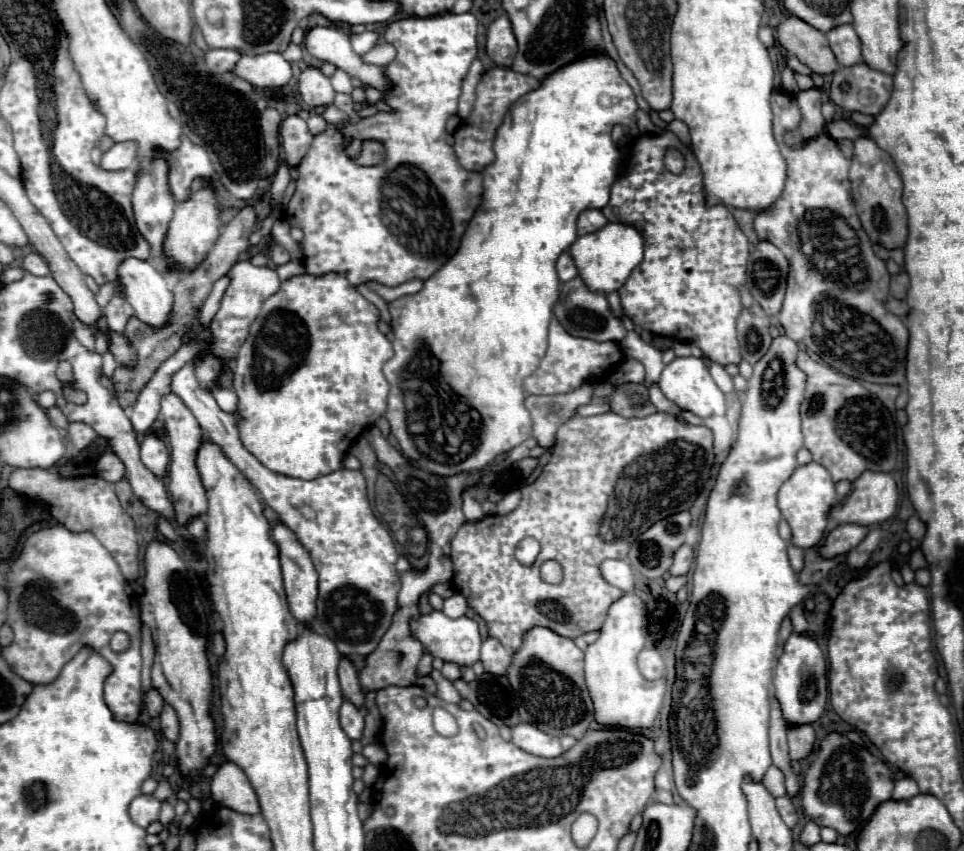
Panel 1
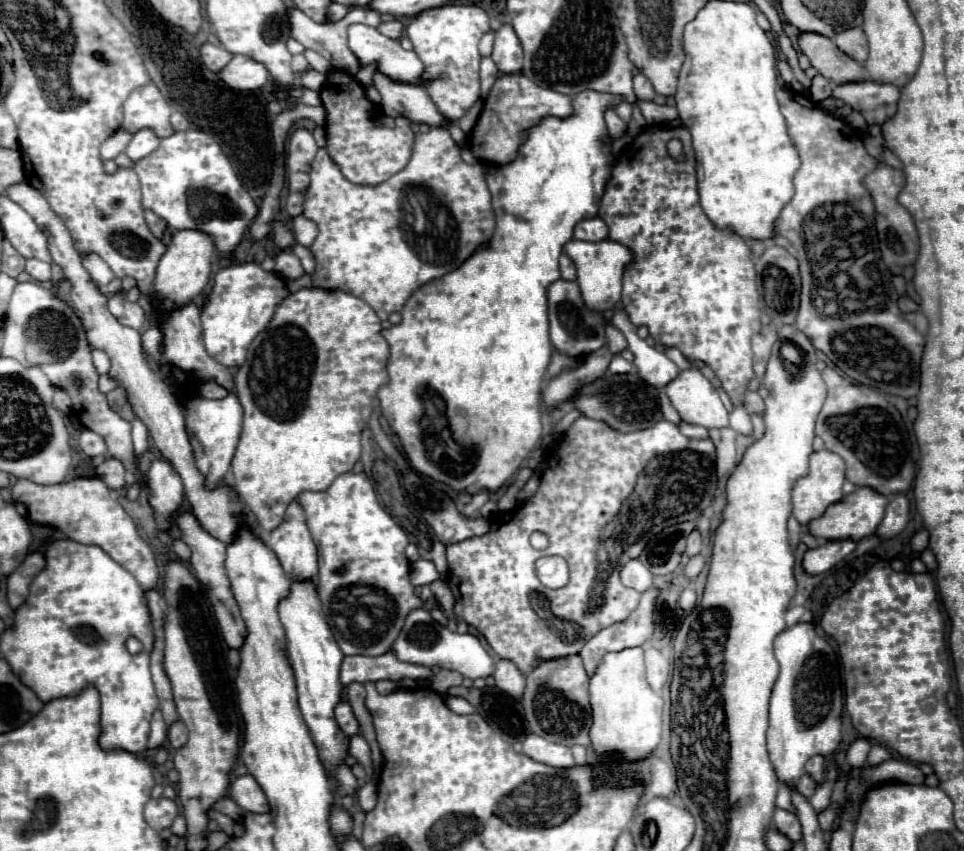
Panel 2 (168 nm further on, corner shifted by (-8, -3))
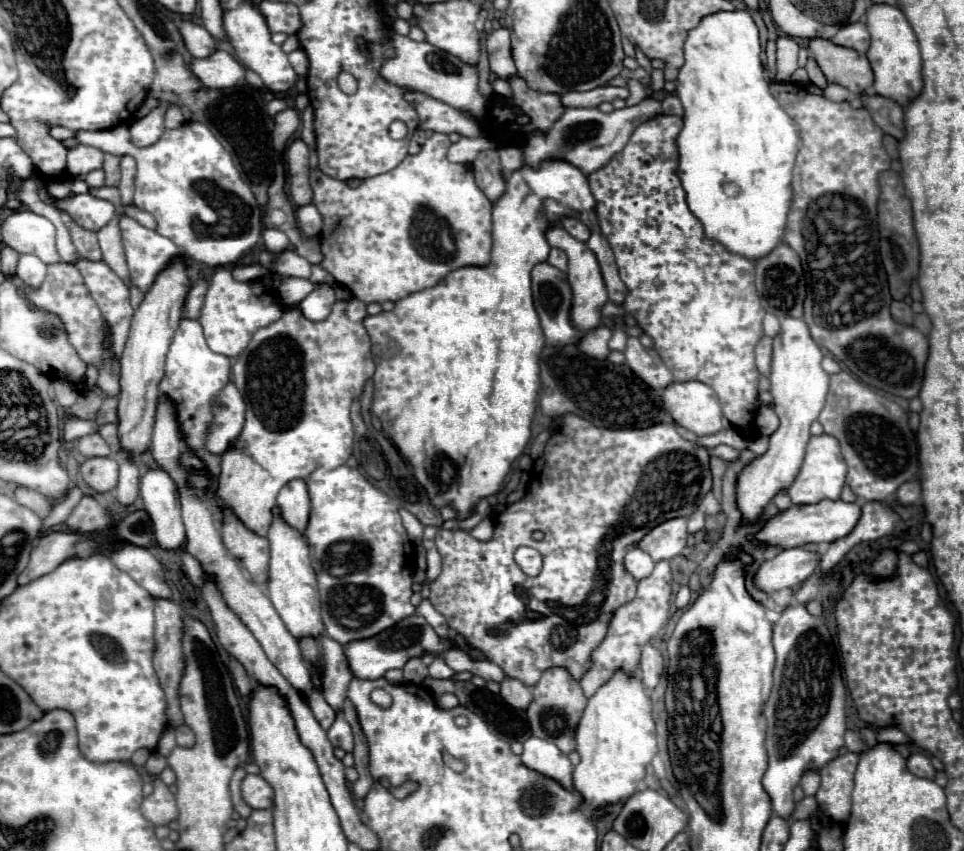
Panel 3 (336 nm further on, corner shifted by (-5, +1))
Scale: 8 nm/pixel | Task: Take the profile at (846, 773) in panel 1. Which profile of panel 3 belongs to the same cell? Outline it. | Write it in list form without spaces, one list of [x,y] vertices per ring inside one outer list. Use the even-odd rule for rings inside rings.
[[[912,753],[906,761],[908,771],[918,775],[918,777],[926,777],[926,779],[934,779],[934,767],[930,765],[928,757],[924,757],[922,753]]]

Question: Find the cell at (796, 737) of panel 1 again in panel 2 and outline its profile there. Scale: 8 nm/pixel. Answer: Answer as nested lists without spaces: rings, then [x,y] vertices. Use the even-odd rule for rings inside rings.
[[[815,755],[815,757],[811,757],[811,759],[807,761],[807,765],[805,765],[805,769],[807,769],[809,777],[817,783],[817,787],[819,787],[819,785],[823,785],[823,781],[825,781],[823,763],[825,763],[825,759],[823,759],[823,757],[819,757],[819,755]]]

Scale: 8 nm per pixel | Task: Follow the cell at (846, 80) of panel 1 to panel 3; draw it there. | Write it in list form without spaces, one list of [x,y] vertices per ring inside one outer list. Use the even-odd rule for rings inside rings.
[[[862,93],[862,105],[870,113],[872,121],[888,135],[904,137],[904,107],[882,95]]]

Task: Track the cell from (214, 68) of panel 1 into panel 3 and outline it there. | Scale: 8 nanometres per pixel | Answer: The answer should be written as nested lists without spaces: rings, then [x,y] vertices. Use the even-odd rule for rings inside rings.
[[[190,21],[180,23],[180,33],[184,37],[184,43],[188,45],[188,51],[196,59],[210,57],[216,51],[212,35],[202,25],[192,25]]]

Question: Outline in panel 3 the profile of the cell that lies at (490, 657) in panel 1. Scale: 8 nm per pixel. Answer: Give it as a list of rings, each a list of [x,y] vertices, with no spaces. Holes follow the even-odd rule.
[[[504,677],[500,681],[500,695],[508,705],[512,705],[516,709],[526,709],[528,701],[532,701],[530,687],[512,677]]]

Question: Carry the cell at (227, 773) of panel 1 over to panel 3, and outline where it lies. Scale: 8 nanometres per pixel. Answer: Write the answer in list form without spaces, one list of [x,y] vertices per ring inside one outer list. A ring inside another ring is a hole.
[[[246,775],[242,781],[242,799],[252,809],[270,809],[274,791],[260,775]]]

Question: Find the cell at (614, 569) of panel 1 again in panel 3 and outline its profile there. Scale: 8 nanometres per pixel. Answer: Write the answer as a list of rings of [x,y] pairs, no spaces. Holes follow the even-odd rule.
[[[634,547],[634,549],[630,549],[630,551],[626,553],[626,557],[624,557],[624,567],[626,567],[626,571],[628,571],[636,581],[640,581],[640,579],[644,579],[644,577],[648,577],[648,575],[652,573],[654,561],[648,557],[648,553],[644,553],[644,551],[640,551],[638,547]]]

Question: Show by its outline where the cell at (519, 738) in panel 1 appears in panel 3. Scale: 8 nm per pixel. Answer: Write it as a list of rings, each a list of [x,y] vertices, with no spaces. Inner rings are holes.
[[[538,737],[526,739],[522,763],[538,773],[544,773],[544,775],[560,781],[566,789],[572,789],[574,767],[570,763],[570,759],[552,741],[538,739]]]

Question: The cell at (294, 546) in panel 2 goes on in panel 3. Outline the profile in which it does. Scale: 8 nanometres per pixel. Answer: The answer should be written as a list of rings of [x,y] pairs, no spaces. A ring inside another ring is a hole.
[[[302,479],[290,481],[278,495],[278,507],[280,517],[300,533],[304,533],[308,525],[308,513],[310,513],[310,499],[306,491],[306,483]]]

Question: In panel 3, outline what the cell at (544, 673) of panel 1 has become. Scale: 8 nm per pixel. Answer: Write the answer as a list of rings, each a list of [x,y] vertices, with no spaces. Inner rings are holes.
[[[550,667],[542,673],[540,681],[536,685],[532,685],[532,695],[534,695],[534,699],[526,709],[532,733],[542,739],[552,739],[564,753],[574,751],[576,749],[574,731],[576,731],[580,717],[584,713],[584,707],[586,707],[586,695],[584,695],[580,683],[570,675],[570,671],[566,667]]]

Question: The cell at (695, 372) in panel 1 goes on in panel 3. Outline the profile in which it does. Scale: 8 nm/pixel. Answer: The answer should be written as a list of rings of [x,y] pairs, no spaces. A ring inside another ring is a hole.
[[[702,381],[672,383],[664,389],[662,401],[664,401],[666,411],[672,415],[672,419],[696,435],[712,435],[722,429],[722,407],[718,403],[718,397],[714,389]]]

